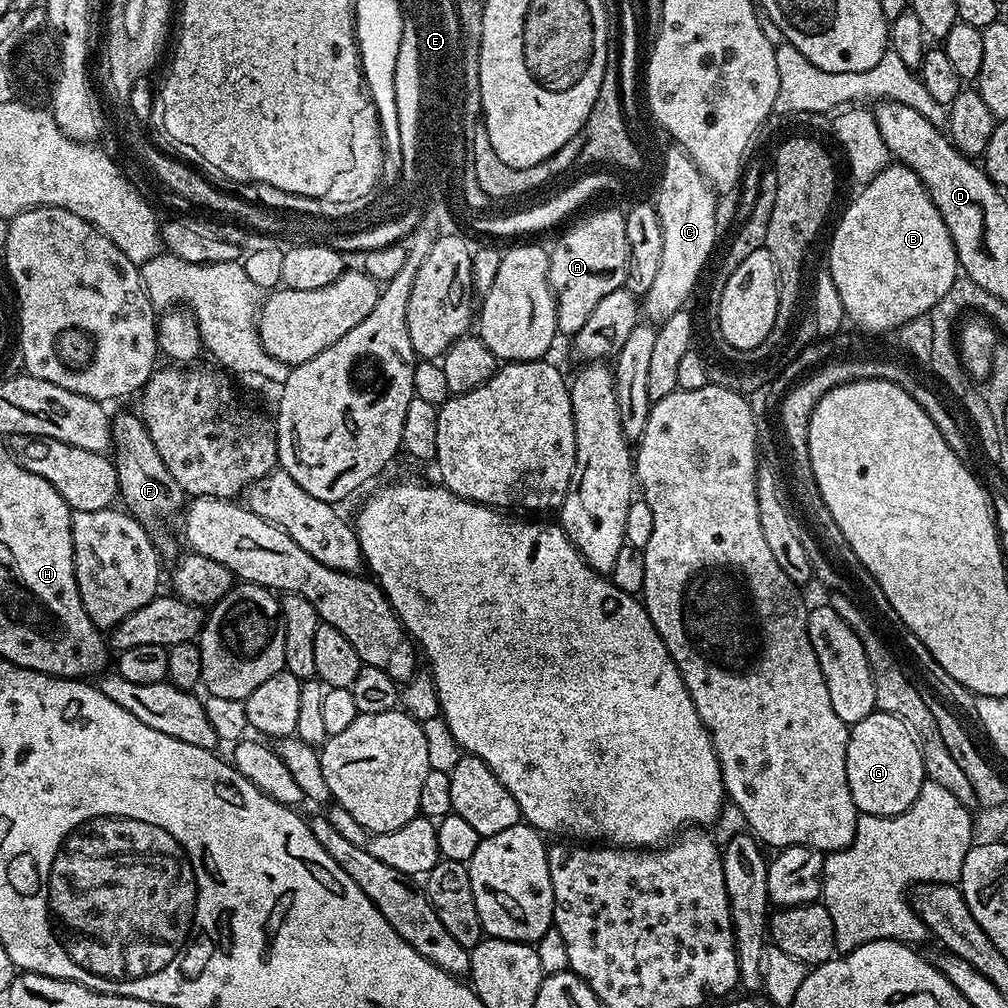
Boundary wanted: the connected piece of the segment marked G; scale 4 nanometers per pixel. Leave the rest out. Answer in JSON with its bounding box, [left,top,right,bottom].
[846,710,926,816]

